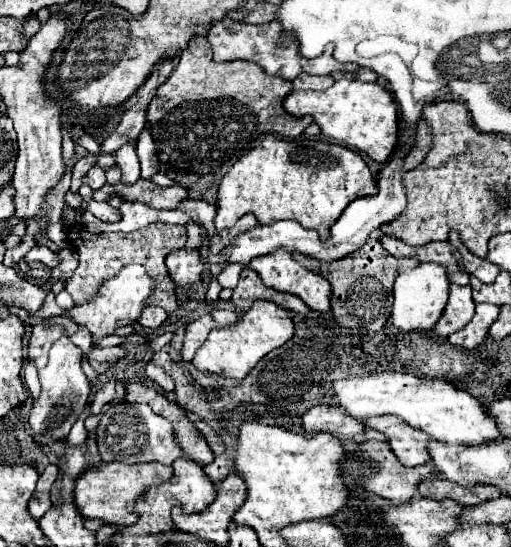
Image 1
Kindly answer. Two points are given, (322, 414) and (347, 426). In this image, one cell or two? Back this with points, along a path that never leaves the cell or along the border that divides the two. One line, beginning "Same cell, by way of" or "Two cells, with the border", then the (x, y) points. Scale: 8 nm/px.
Same cell, by way of (336, 423)

